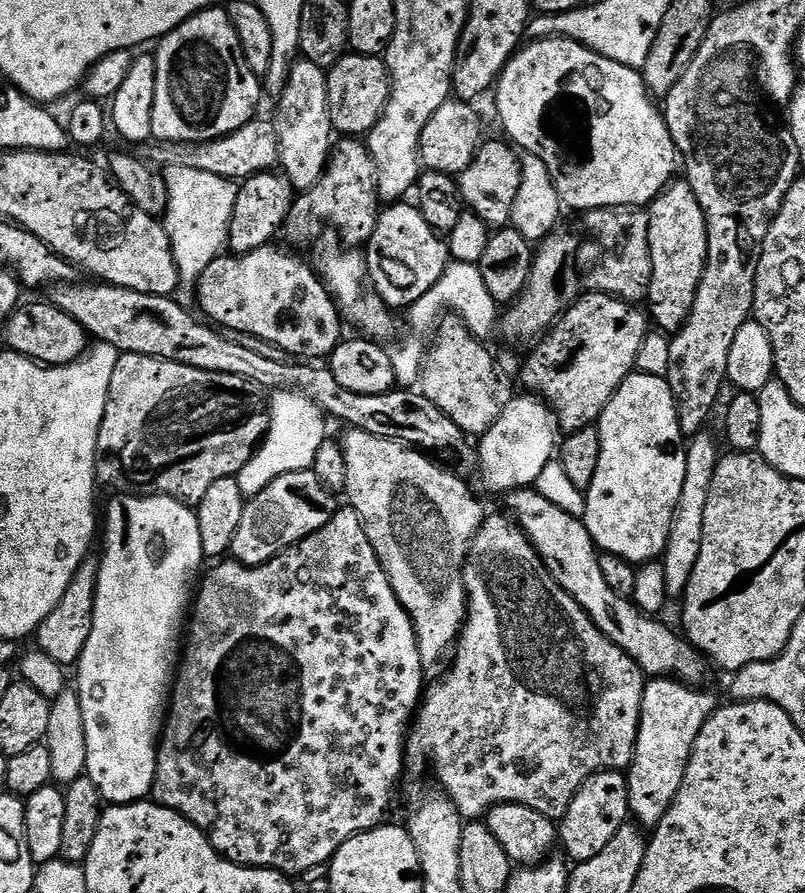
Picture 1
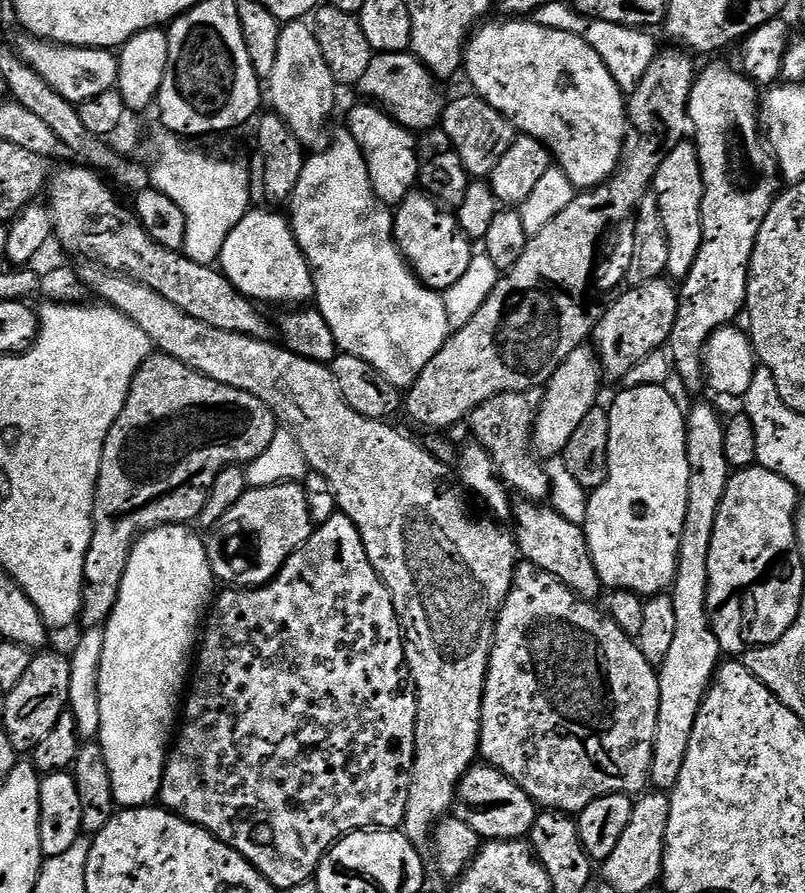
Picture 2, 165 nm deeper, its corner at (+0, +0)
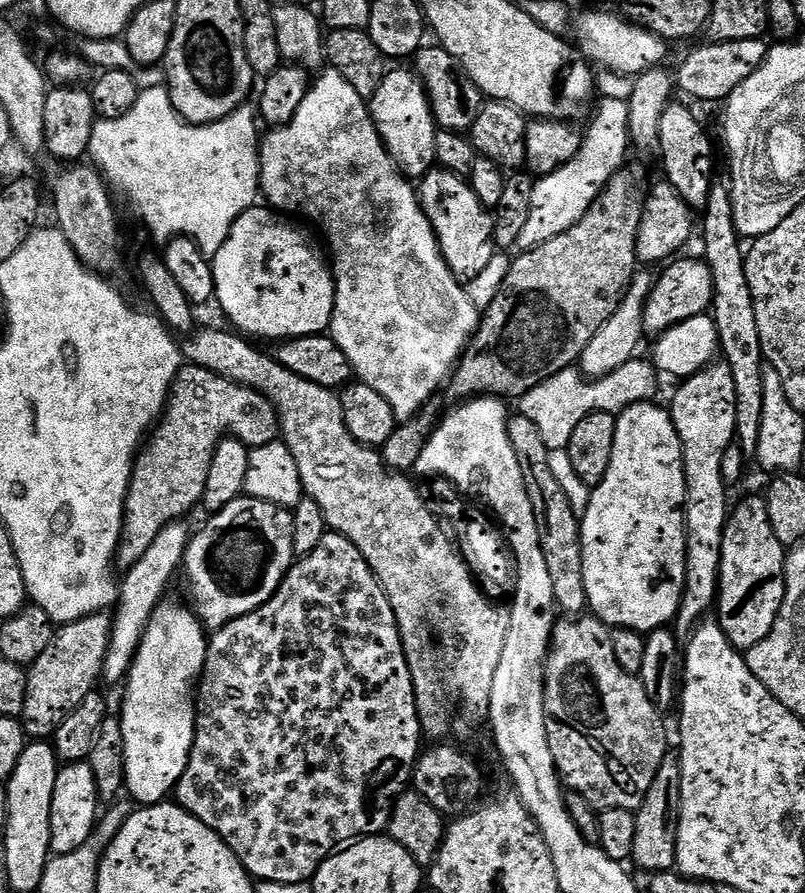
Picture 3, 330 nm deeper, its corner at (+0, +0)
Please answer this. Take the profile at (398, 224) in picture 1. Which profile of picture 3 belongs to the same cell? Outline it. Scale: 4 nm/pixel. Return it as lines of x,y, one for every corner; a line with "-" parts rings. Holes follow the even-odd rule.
436,166
419,181
420,205
440,243
440,253
455,280
469,282
482,273
498,252
494,238
494,216
474,194
465,177

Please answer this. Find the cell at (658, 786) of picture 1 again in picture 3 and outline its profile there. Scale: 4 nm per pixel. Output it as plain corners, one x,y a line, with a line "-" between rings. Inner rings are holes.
713,362
698,374
687,377
672,396
670,411
684,451
684,473
688,503
684,510
686,542
686,578
680,609
674,621
677,637
688,638
694,629
713,611
720,591
720,563
724,528
728,525
729,485
722,478
722,454
736,435
736,395
734,374
723,362

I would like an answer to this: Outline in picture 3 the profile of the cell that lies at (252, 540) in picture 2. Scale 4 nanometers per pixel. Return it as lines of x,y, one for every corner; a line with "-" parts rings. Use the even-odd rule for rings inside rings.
242,495
234,502
230,502
230,506
226,506
221,512
209,515
204,529
189,539
182,572
183,575
188,575
188,592
192,595
190,607
205,629
221,628
234,618
242,618
258,610
276,593
296,556
292,514
293,509

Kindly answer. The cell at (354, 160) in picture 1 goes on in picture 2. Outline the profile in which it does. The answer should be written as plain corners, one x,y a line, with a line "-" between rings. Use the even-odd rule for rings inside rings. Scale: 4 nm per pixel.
362,102
348,112
351,139
364,153
368,177
376,199
387,207
397,207
417,185
420,177
421,157
414,148
415,135
393,120
377,105

